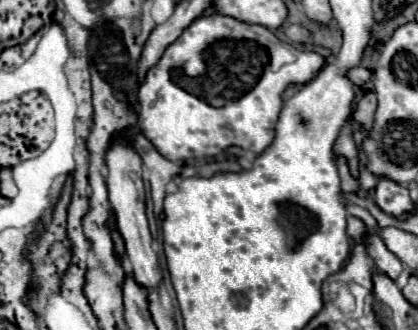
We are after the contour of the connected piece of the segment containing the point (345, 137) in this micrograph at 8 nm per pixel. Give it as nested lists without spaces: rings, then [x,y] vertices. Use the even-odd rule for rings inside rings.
[[[351,120],[341,128],[341,134],[339,134],[333,150],[335,150],[335,156],[345,156],[349,160],[351,174],[359,176],[359,172],[357,172],[357,148],[353,142],[353,122]]]

